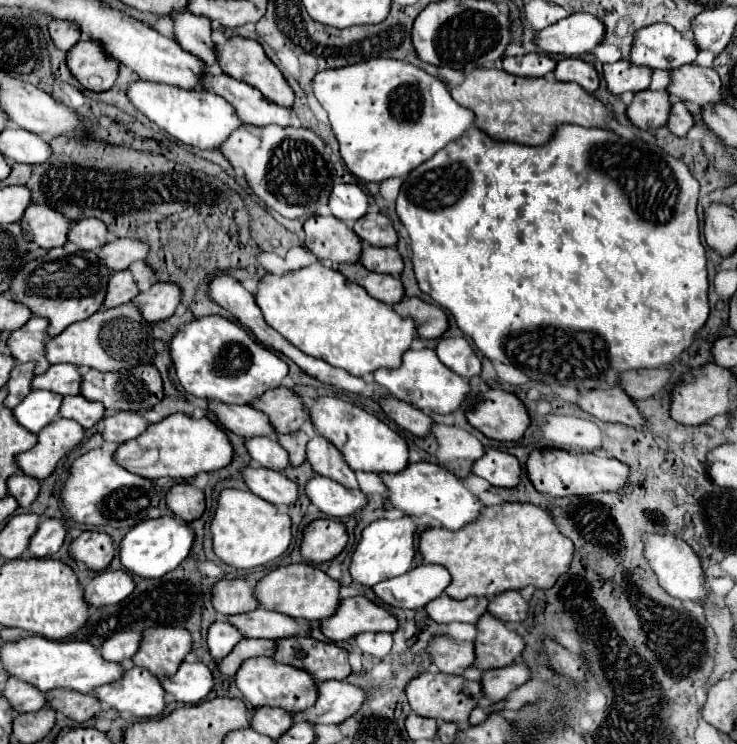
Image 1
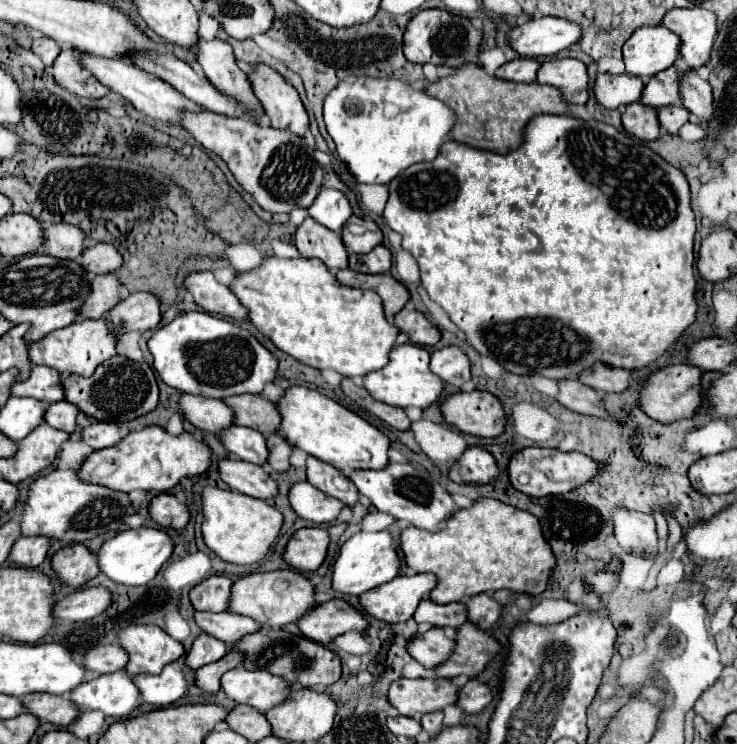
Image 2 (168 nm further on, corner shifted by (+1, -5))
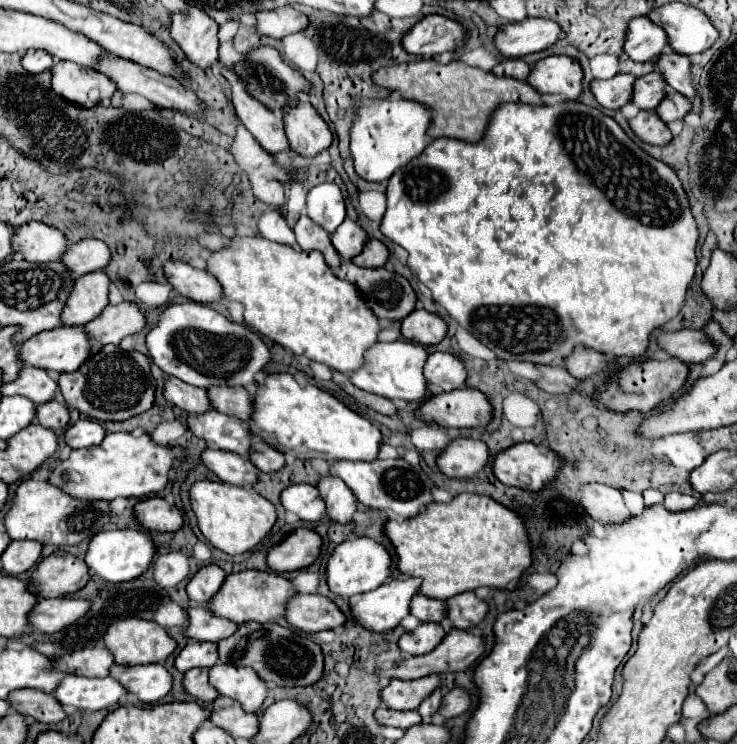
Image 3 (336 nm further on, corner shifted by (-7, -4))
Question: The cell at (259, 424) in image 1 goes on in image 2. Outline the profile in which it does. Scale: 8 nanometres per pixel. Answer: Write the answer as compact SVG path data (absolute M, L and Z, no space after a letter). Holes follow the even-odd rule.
M181 393L179 409L191 425L209 433L215 433L233 423L233 411L219 399Z

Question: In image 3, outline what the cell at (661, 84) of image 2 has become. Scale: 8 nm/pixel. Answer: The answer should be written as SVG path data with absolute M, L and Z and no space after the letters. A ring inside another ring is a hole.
M653 70L647 76L637 78L635 88L633 88L633 98L631 102L635 102L641 110L655 110L657 104L667 96L667 86L665 86L665 78L661 76L659 70Z

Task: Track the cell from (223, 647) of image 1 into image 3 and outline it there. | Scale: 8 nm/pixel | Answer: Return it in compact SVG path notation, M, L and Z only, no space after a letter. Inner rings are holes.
M189 642L175 658L175 668L187 672L191 668L211 668L219 664L219 652L215 642Z

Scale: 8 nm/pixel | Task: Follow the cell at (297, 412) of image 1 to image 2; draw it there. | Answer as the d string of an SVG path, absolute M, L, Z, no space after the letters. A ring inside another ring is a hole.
M233 395L223 399L225 405L233 409L233 423L251 427L265 437L279 429L281 417L273 401L263 399L261 395Z

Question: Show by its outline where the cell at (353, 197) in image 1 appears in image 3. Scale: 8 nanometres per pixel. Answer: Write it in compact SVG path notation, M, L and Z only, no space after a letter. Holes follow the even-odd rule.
M319 184L309 190L307 216L329 234L345 220L345 202L337 184Z

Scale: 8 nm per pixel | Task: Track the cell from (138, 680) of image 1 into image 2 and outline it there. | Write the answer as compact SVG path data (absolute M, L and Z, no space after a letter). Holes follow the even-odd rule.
M125 669L77 685L69 699L79 711L95 709L117 719L129 717L131 711L135 711L141 703L141 695Z

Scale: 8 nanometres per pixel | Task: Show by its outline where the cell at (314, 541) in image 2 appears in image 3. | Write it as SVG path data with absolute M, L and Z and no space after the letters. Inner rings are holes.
M297 528L281 544L269 550L267 564L275 572L293 572L311 566L321 552L321 536L309 528Z

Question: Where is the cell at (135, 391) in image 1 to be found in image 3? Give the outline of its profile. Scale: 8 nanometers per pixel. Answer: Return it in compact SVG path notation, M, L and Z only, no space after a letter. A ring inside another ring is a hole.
M109 344L101 352L93 354L79 370L75 370L71 374L61 374L57 382L59 382L59 390L65 398L65 404L69 408L75 408L75 410L87 414L89 418L95 418L101 422L105 422L105 420L113 420L113 422L127 420L127 418L133 418L141 412L147 412L155 404L155 380L151 376L149 358L143 356L141 352L125 352L115 344Z

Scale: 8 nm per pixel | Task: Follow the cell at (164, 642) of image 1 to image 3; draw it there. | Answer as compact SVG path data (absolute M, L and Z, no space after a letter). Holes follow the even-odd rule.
M125 618L107 628L105 646L113 652L117 664L135 666L165 662L175 652L177 642L155 622Z

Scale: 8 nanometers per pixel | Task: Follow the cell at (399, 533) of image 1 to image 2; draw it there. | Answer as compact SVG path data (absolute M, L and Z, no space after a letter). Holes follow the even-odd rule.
M361 531L341 545L339 557L333 565L331 585L335 591L345 593L345 595L361 595L373 587L379 587L391 581L397 575L399 575L399 557L393 547L391 535L387 531L377 531L377 533Z

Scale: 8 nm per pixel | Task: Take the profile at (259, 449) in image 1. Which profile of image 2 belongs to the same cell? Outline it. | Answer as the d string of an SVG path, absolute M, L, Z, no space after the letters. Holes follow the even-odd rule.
M229 425L227 429L221 429L215 435L223 443L223 447L237 459L255 465L265 465L265 457L269 455L269 451L265 449L265 437L255 429Z

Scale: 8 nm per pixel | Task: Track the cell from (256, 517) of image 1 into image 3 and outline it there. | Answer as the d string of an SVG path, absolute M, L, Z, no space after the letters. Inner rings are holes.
M195 482L191 486L191 506L197 514L197 522L203 536L215 548L231 556L253 550L277 522L277 510L267 498L263 498L255 490L251 492L247 488L229 486L225 482Z

